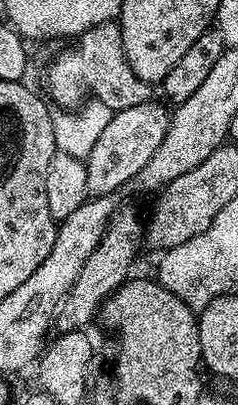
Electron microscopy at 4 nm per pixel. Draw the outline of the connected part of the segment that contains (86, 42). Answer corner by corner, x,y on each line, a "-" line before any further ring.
108,20
99,26
91,26
91,30
81,33
76,44
77,48
63,49
49,68
48,99
54,105
57,103
58,109
76,109
83,100
81,92
89,92
85,94
103,102
114,112
127,110
127,106
139,106
151,99
151,85
139,79
127,62
120,23

